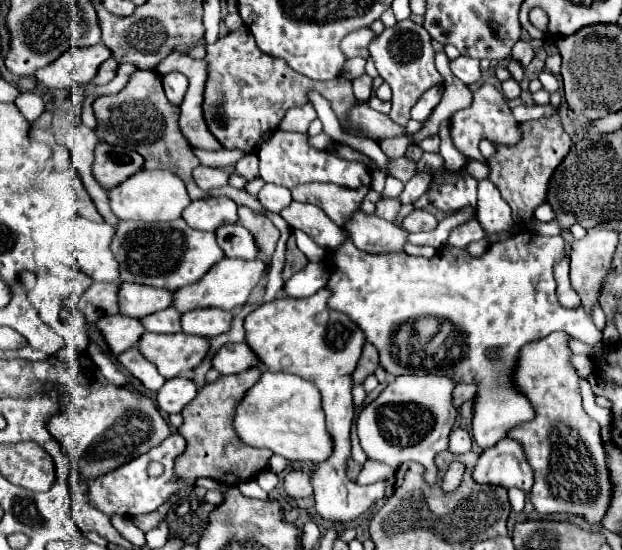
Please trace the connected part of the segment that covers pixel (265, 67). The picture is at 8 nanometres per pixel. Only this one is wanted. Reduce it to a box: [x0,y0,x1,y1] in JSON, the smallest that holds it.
[204,27,354,153]

